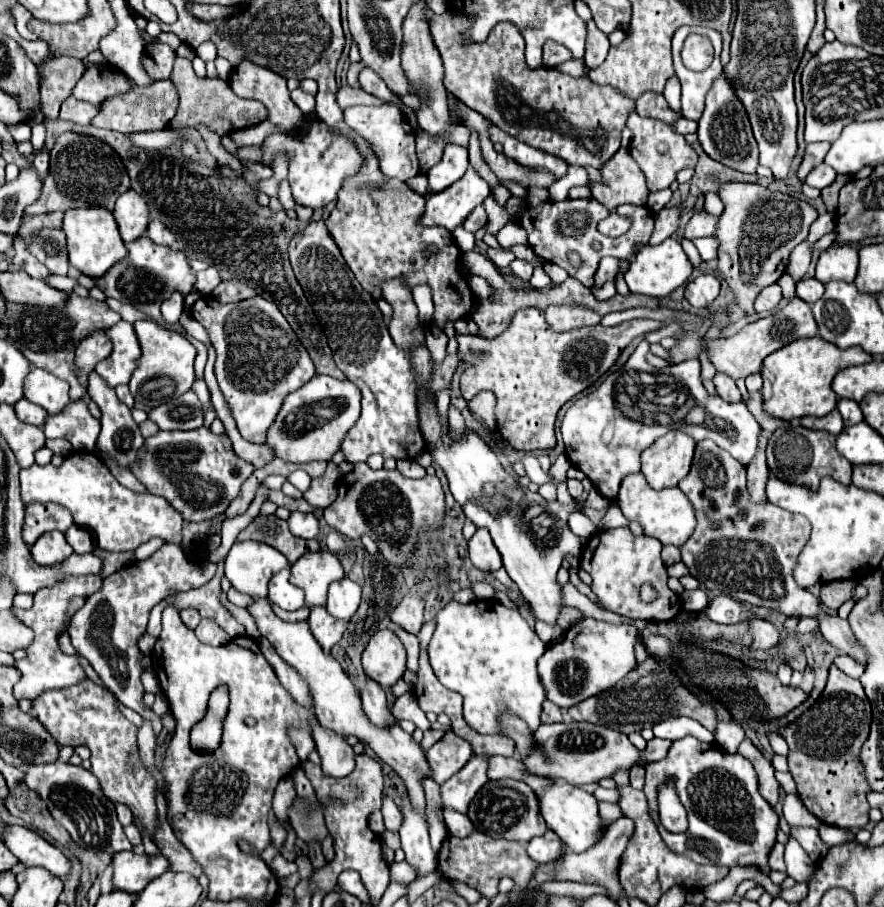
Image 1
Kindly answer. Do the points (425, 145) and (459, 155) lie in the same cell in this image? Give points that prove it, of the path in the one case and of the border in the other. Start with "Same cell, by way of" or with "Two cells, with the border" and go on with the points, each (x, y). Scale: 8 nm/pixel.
Two cells, with the border (427, 174), (427, 172), (432, 167), (434, 167), (434, 165), (437, 165), (441, 161), (444, 143)

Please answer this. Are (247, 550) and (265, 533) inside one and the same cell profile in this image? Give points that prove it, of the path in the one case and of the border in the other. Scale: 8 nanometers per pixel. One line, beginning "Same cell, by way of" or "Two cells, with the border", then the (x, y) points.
Two cells, with the border (236, 542), (252, 540), (266, 543), (266, 545), (270, 545), (270, 547), (280, 551), (291, 564)

